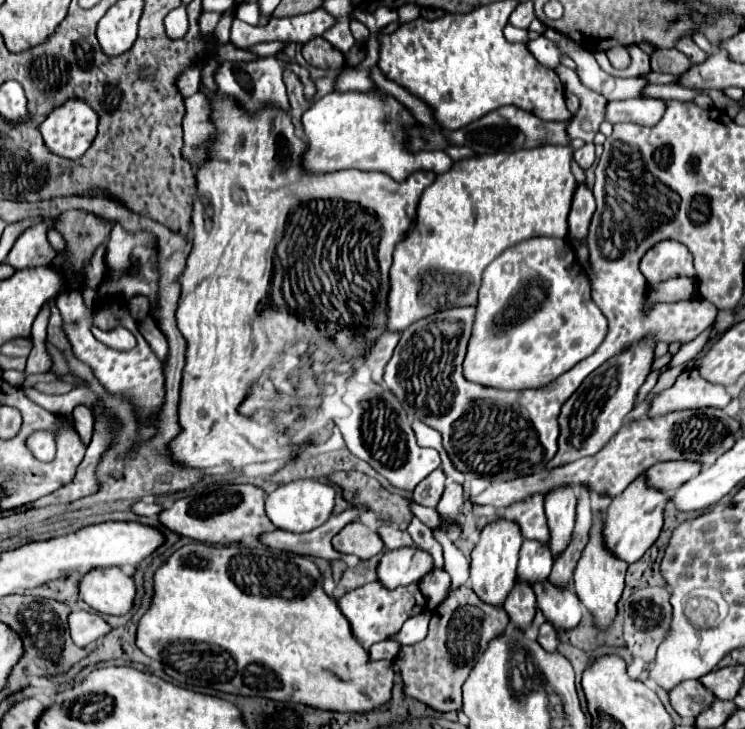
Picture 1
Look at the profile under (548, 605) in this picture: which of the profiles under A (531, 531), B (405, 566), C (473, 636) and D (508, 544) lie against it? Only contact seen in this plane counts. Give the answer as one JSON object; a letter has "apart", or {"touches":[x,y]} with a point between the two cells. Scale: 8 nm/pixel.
{"A":"apart","B":"apart","C":"apart","D":"apart"}

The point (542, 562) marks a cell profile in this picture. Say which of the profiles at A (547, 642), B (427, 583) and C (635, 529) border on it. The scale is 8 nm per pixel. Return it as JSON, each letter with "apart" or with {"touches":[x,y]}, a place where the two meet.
{"A":"apart","B":"apart","C":"apart"}

